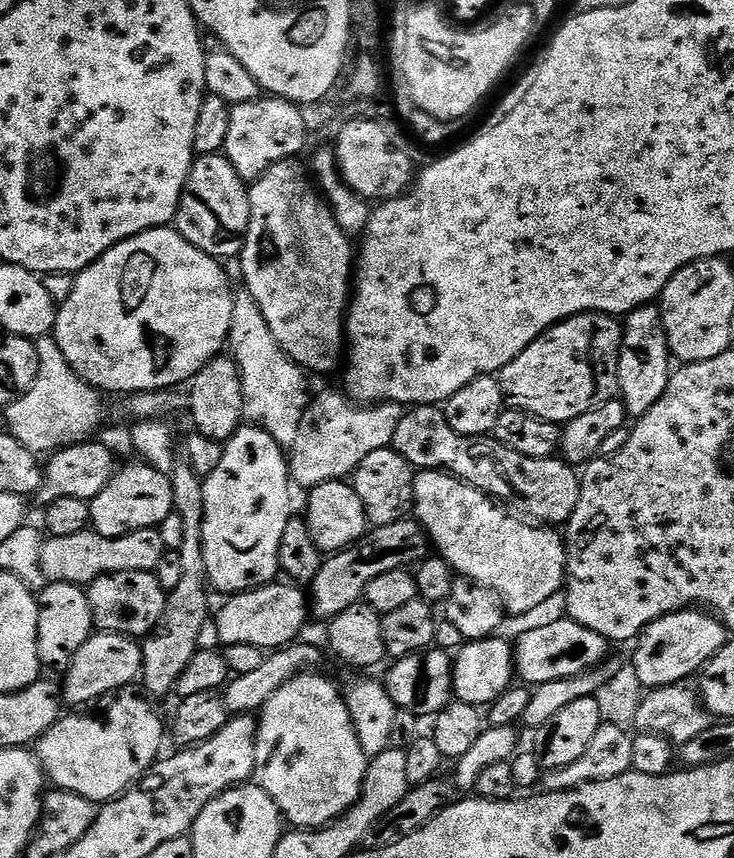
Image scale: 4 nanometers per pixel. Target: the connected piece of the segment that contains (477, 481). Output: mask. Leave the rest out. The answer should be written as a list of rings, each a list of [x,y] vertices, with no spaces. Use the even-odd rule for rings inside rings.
[[[422,404],[405,411],[394,431],[390,445],[406,462],[416,470],[443,470],[450,476],[456,477],[478,489],[486,496],[491,496],[497,501],[517,500],[533,521],[544,526],[564,526],[574,514],[580,497],[580,476],[573,465],[560,458],[547,460],[546,458],[526,458],[526,454],[517,454],[506,446],[502,446],[496,439],[487,436],[463,436],[458,430],[453,430],[450,422],[446,422],[443,407],[431,404]]]

